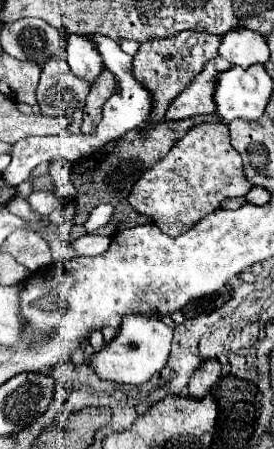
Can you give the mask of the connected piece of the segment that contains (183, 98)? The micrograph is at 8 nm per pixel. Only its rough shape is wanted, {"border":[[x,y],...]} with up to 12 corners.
{"border":[[207,61],[195,81],[171,101],[165,121],[215,113],[211,89],[231,65]]}

